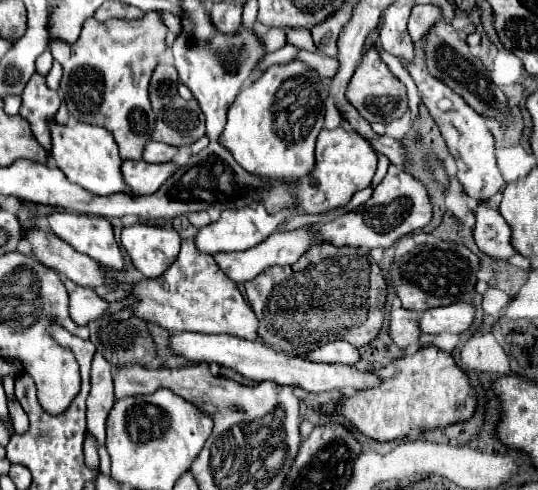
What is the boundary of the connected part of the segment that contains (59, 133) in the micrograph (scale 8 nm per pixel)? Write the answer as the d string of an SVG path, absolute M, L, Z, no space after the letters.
M51 122L49 126L51 126L51 138L53 138L51 158L65 172L69 182L79 184L93 194L129 194L133 196L125 180L121 178L123 160L119 156L117 142L105 128L81 124L81 122L71 122L67 126L59 126Z

